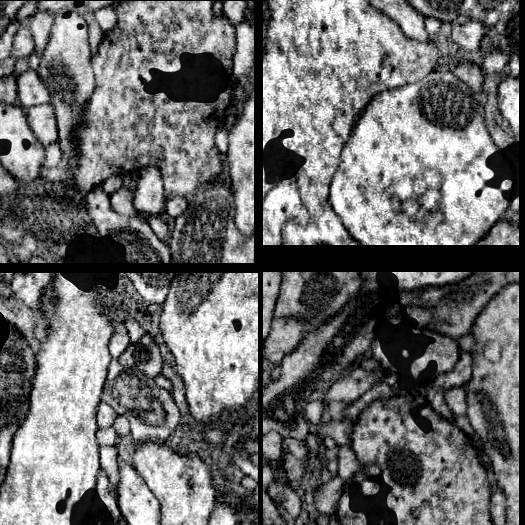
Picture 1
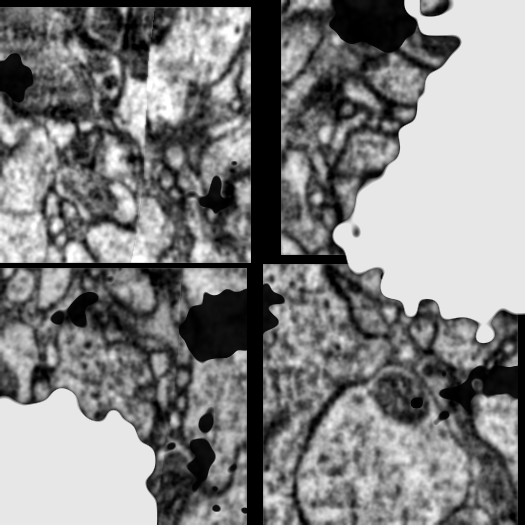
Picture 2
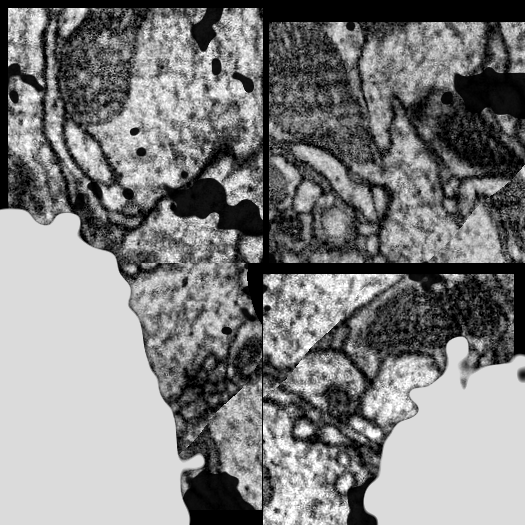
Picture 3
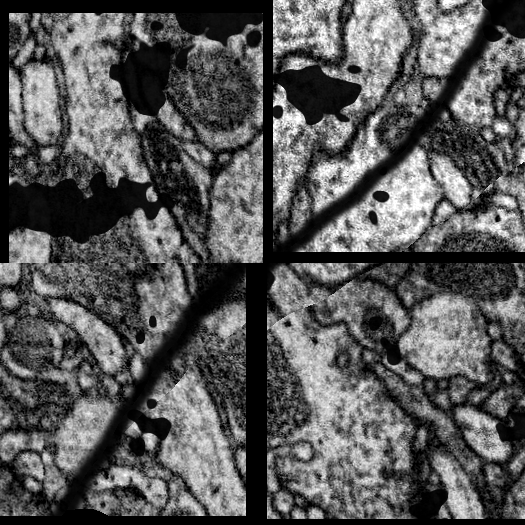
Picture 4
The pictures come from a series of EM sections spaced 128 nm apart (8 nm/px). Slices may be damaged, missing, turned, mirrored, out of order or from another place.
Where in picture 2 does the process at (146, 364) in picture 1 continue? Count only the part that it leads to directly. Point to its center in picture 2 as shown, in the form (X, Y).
(82, 151)

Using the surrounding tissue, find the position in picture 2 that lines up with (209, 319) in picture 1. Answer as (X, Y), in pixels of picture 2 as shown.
(167, 72)

